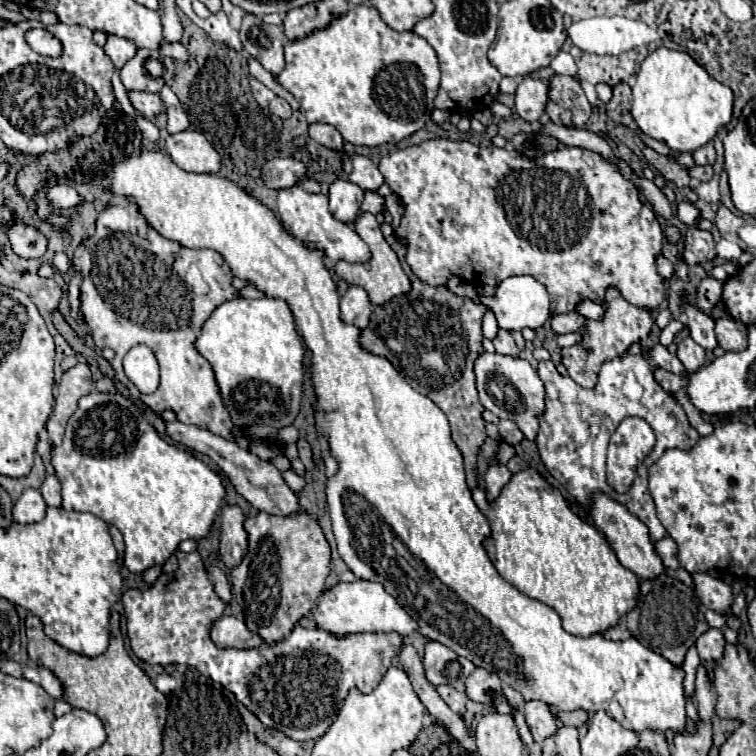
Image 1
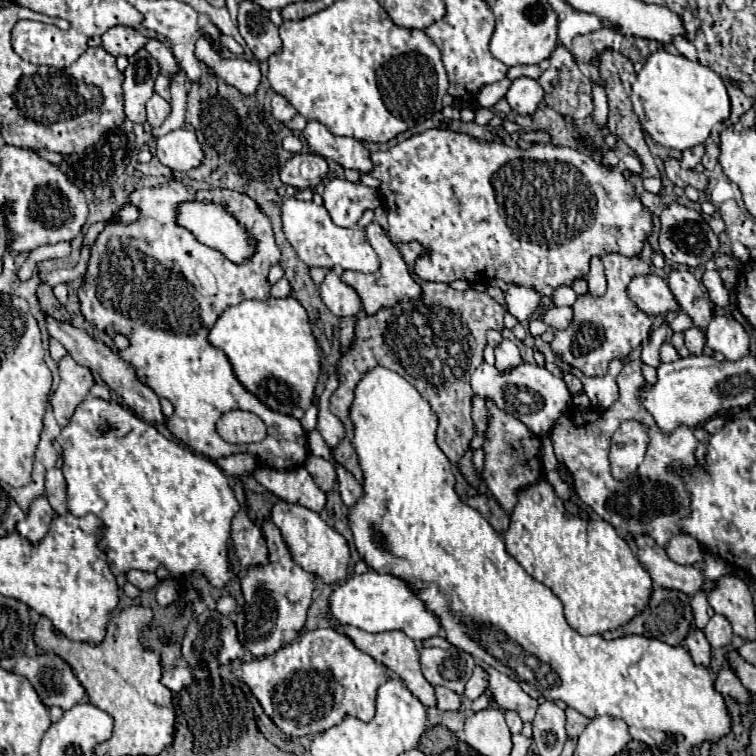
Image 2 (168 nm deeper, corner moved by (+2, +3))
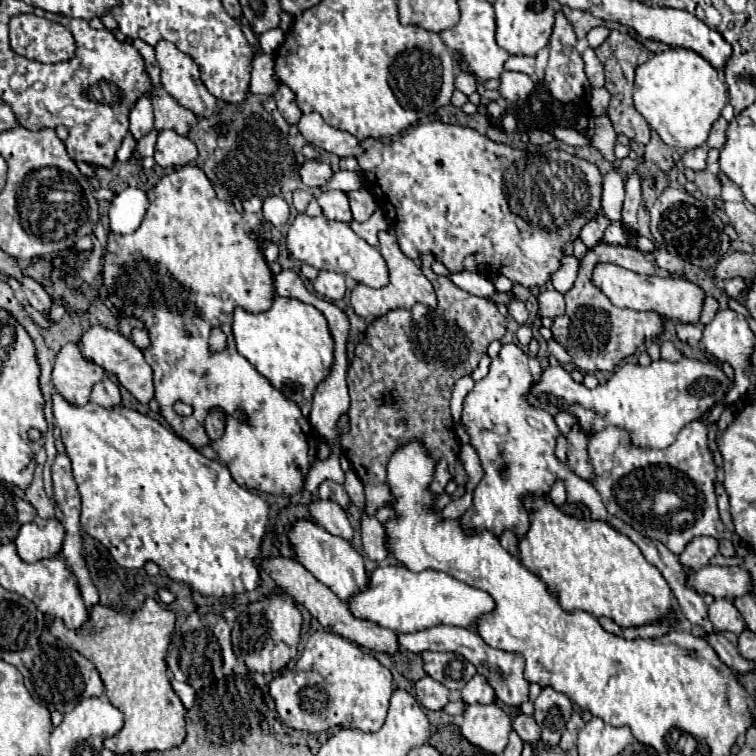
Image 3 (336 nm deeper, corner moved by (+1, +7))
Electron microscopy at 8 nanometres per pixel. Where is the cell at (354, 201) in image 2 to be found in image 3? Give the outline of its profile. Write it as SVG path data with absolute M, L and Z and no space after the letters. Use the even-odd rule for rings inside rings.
M324 191L324 193L318 197L318 203L320 203L320 207L322 207L322 213L324 213L328 219L344 221L344 223L350 223L350 221L352 221L352 211L350 211L348 193L344 193L344 191Z

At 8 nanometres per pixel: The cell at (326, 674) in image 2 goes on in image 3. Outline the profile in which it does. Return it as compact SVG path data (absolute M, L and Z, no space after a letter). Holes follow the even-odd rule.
M316 631L306 643L302 657L298 659L298 663L294 667L294 675L290 669L284 669L284 673L274 677L268 683L268 687L270 687L270 695L276 703L278 717L282 719L284 725L288 725L292 729L318 733L318 731L326 731L332 727L348 725L348 727L358 727L362 731L378 731L384 725L388 701L392 695L392 673L384 665L380 665L376 661L376 657L364 653L358 645L350 643L348 639L338 637L332 631ZM306 669L318 671L324 679L304 679Z

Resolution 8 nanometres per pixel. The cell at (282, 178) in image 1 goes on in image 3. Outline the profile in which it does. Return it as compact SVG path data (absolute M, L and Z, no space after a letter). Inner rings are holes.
M308 159L300 167L300 179L308 187L324 187L328 179L332 177L332 169L328 163L318 161L318 159Z

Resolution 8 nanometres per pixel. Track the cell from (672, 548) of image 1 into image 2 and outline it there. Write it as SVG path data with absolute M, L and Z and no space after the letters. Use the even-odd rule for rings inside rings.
M675 535L665 551L667 551L667 557L679 565L695 565L707 555L705 549L701 555L701 545L691 535Z

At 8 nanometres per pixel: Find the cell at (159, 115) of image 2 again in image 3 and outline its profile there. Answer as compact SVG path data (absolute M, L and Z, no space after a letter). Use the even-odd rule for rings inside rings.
M158 93L152 97L154 105L154 127L158 131L172 129L180 135L186 135L192 125L196 125L196 115L190 109L184 109L172 95Z

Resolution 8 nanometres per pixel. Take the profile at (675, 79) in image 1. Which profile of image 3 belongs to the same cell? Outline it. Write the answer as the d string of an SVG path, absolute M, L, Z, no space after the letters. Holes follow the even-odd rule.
M674 47L652 55L636 69L634 105L648 125L670 147L694 149L706 143L712 123L728 103L728 91L718 71L696 51Z

